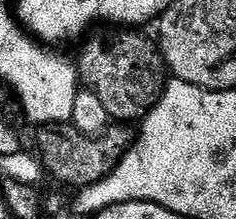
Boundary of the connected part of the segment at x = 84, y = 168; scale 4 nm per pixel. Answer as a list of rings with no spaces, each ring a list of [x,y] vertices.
[[[70,121],[66,123],[44,123],[38,128],[35,143],[39,146],[37,158],[44,172],[67,187],[78,189],[88,187],[113,173],[125,157],[133,142],[132,128],[127,125],[108,126],[102,134],[86,135],[79,132]]]

